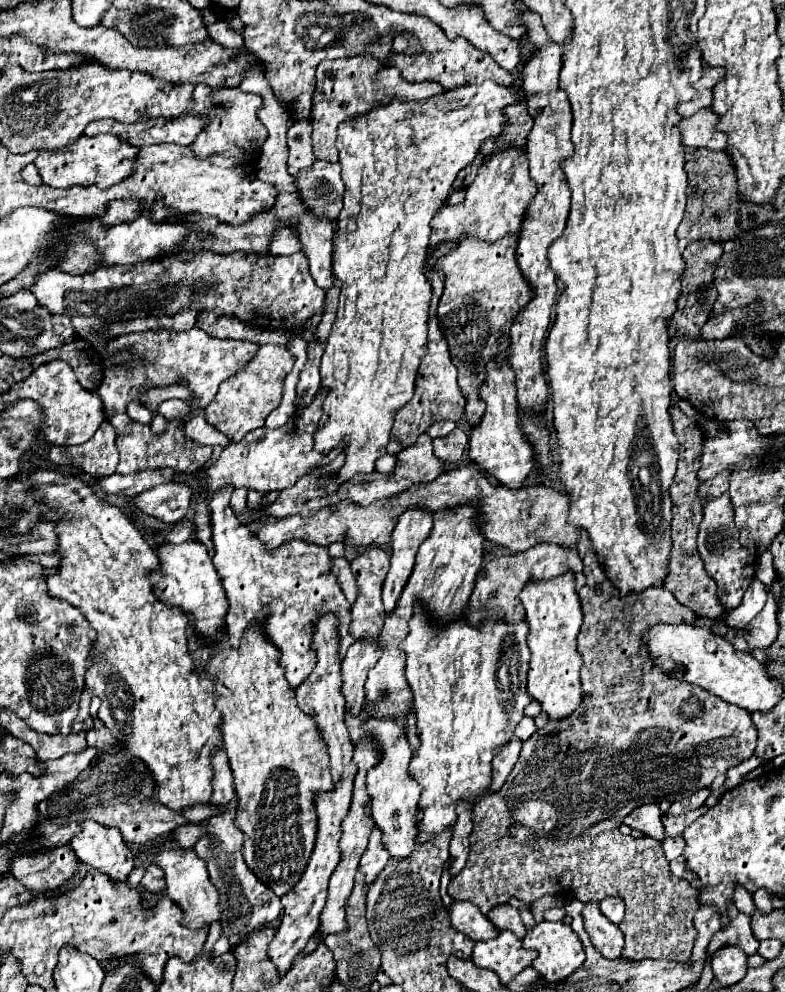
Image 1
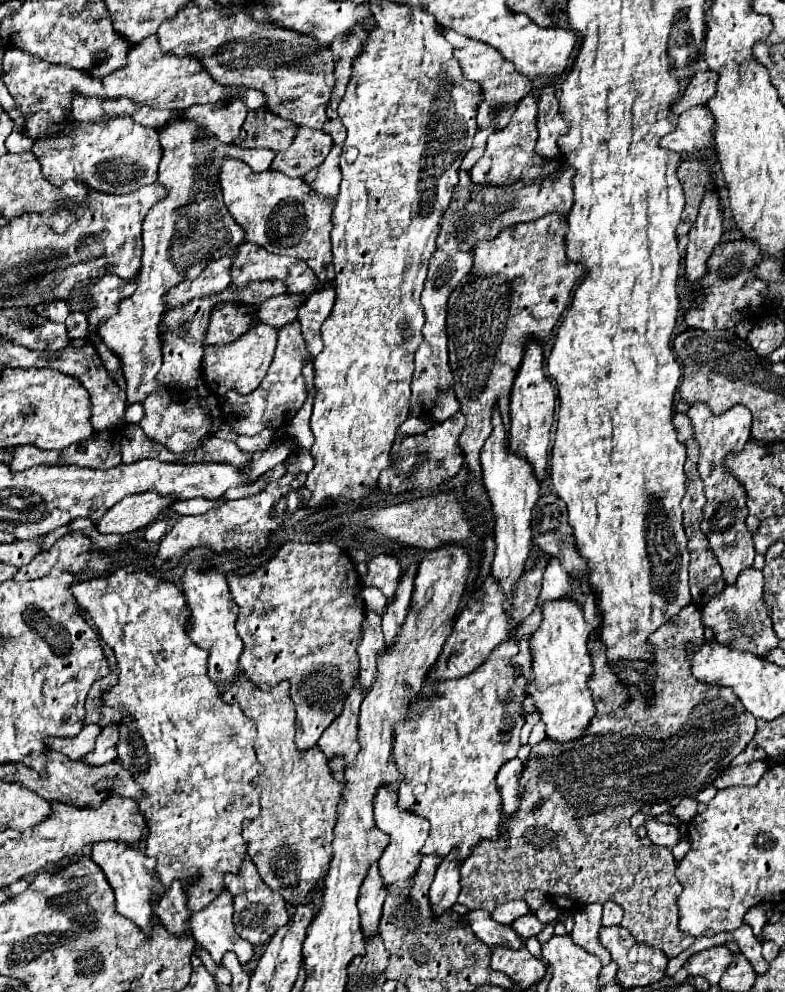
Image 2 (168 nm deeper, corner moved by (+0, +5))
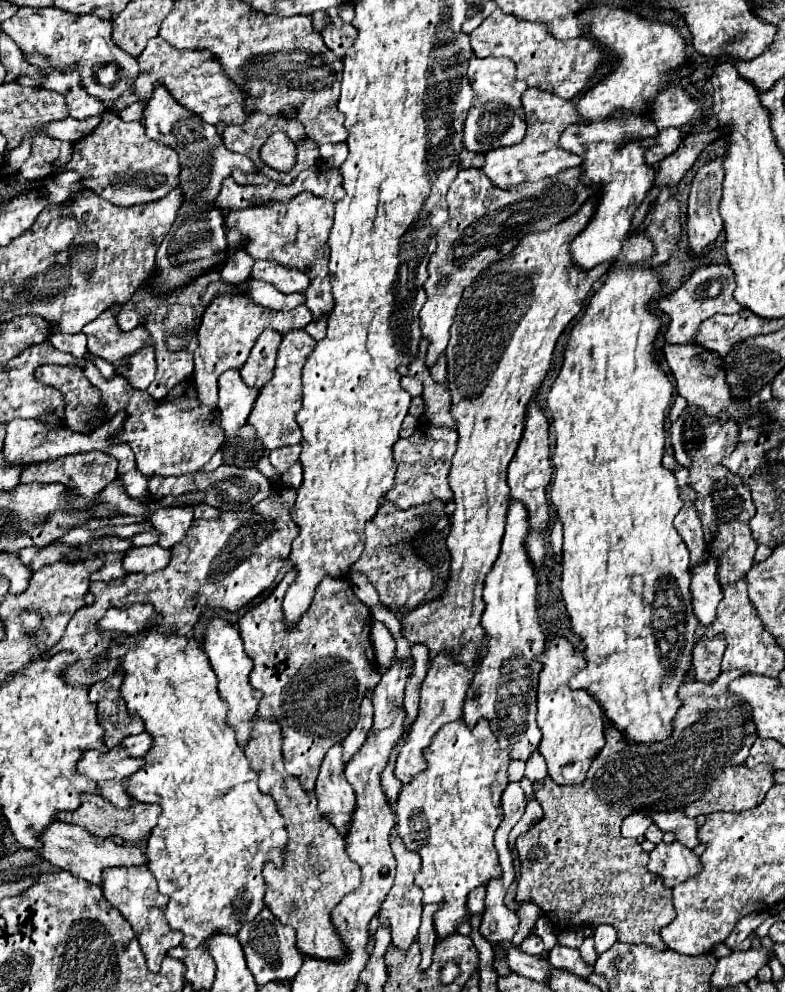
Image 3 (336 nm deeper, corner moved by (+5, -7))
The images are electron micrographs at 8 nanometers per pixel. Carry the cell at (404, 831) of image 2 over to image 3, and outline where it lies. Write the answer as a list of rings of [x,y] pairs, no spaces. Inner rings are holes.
[[[392,838],[390,846],[392,846],[394,858],[398,862],[396,880],[394,880],[392,890],[388,892],[388,898],[384,900],[384,904],[382,904],[380,912],[378,912],[378,920],[380,920],[380,924],[388,926],[390,934],[392,934],[392,944],[396,948],[400,948],[400,950],[408,950],[412,946],[412,942],[416,940],[416,936],[418,936],[420,914],[422,914],[422,904],[420,904],[422,894],[420,894],[420,888],[414,884],[414,876],[420,872],[420,856],[410,852],[400,838]]]

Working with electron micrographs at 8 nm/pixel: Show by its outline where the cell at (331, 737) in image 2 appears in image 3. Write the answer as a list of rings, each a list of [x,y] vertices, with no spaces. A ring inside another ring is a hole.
[[[342,744],[332,746],[322,760],[316,782],[316,798],[320,816],[324,816],[324,820],[344,836],[344,830],[348,828],[348,822],[352,822],[352,814],[356,810],[356,796],[344,778]]]

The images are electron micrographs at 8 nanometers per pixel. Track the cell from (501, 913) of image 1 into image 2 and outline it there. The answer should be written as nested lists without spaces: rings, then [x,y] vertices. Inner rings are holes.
[[[527,914],[527,916],[517,918],[517,922],[513,922],[511,928],[513,928],[513,930],[515,930],[523,940],[527,940],[529,936],[539,934],[541,928],[543,928],[543,924],[541,924],[533,914]]]

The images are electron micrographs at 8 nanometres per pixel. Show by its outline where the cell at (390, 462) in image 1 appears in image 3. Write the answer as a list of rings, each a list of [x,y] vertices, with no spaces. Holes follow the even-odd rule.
[[[426,426],[418,428],[410,438],[400,438],[394,446],[394,460],[398,464],[396,470],[396,486],[386,494],[386,500],[394,502],[402,510],[430,502],[434,498],[440,498],[448,504],[452,504],[452,490],[448,484],[448,470],[450,462],[456,450],[458,432],[438,426]]]

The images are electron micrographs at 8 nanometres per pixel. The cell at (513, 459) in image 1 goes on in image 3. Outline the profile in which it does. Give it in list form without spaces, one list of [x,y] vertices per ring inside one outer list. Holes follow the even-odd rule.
[[[510,502],[500,556],[484,584],[484,656],[476,666],[464,704],[464,722],[468,726],[476,726],[480,718],[488,720],[498,740],[504,740],[504,746],[508,746],[510,758],[524,762],[538,750],[540,744],[540,728],[536,724],[536,682],[540,674],[538,656],[544,652],[546,644],[546,636],[536,614],[538,582],[524,548],[526,534],[528,512],[520,502]]]

